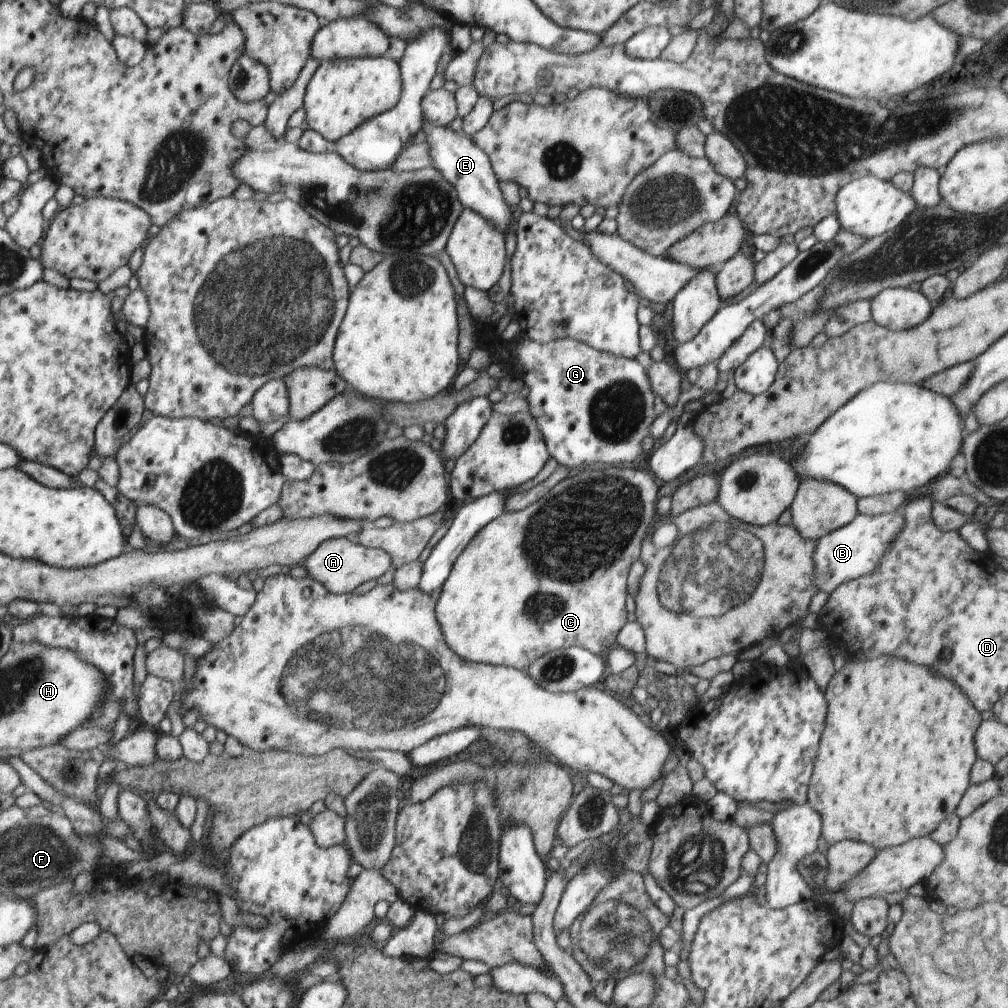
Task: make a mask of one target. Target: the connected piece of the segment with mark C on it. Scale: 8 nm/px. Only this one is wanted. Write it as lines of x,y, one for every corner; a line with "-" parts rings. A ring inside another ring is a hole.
592,466
583,468
570,474
553,486
540,500
522,510
504,512
498,518
492,520
476,533
470,540
462,554
458,556
452,565
448,578
444,581
435,596
436,618
442,628
446,644
464,660
476,663
488,663
504,665
516,668
516,670
528,670
528,666
550,651
565,649
571,646
579,646
592,652
592,654
604,655
604,653
617,642
617,636
628,620
626,580
632,563
640,558
642,543
648,526
652,524
656,514
656,504
659,486
656,478
648,470
638,468
617,468
616,466

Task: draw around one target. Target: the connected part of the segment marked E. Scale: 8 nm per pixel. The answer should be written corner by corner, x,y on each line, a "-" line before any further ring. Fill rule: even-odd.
423,118
422,130
426,134
426,142
432,158
431,166
444,176
444,180
448,180
454,186
463,208
478,212
502,234
516,227
517,210
506,204
488,155
472,142
471,137
462,131
454,132
449,126
436,126
426,118

